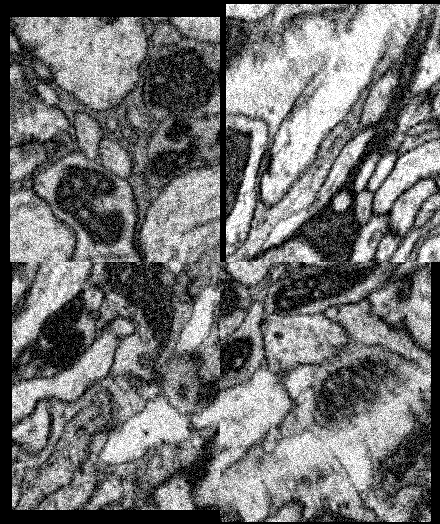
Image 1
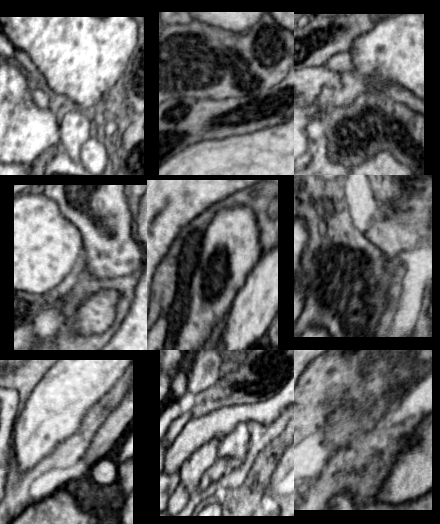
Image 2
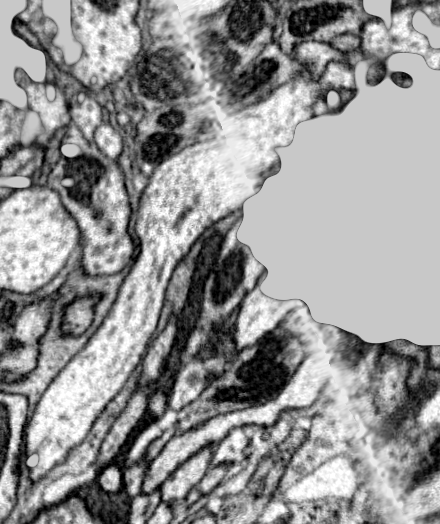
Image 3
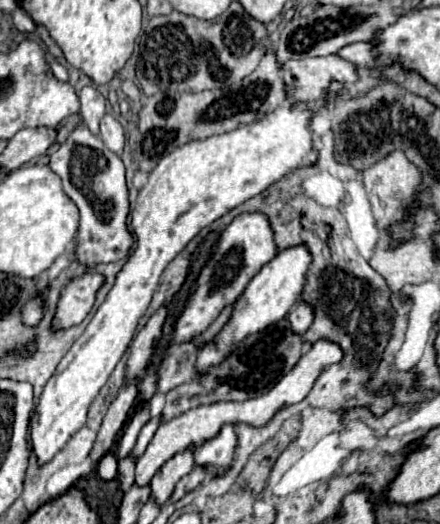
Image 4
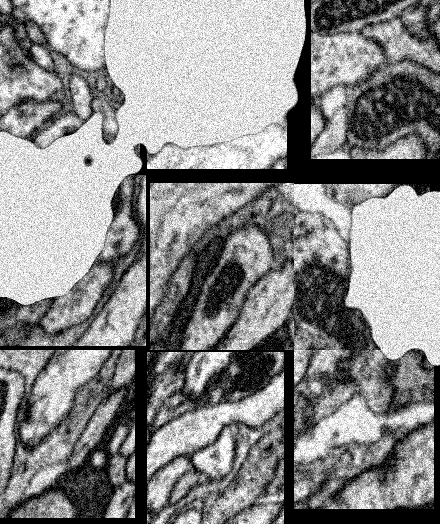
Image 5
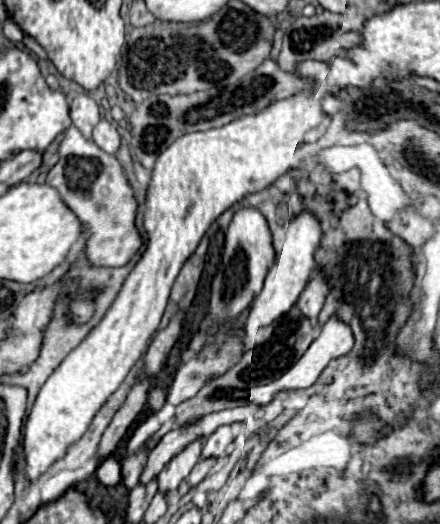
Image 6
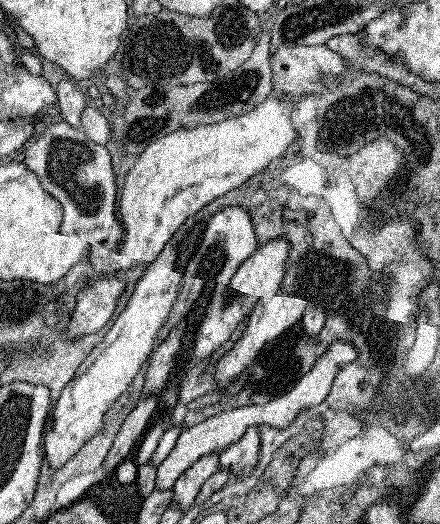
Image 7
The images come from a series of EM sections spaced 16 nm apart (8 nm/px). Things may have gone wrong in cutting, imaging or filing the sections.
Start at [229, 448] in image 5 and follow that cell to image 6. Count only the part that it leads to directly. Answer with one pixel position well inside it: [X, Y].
[216, 446]

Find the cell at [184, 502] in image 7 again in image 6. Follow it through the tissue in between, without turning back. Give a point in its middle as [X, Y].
[181, 465]

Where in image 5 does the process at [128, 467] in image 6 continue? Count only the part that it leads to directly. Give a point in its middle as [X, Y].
[116, 466]

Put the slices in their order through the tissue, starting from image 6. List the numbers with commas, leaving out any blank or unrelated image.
6, 3, 2, 4, 7, 1, 5

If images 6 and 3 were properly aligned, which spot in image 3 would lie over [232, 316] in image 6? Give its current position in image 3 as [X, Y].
[224, 313]

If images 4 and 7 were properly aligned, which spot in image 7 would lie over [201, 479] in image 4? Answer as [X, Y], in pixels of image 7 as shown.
[226, 478]

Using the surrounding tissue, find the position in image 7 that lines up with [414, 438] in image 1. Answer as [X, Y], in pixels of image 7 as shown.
[398, 177]

